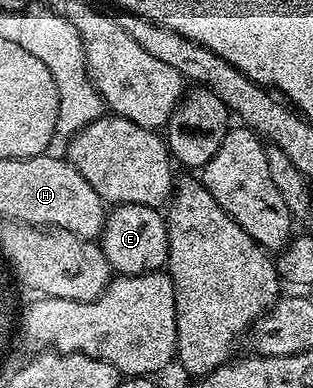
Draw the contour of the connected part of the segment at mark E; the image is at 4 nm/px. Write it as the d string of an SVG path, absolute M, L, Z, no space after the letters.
M114 205L105 214L105 223L101 229L101 234L99 236L99 244L103 255L107 259L110 270L114 274L124 275L130 277L131 275L143 275L144 273L156 273L158 271L164 270L166 268L169 259L169 236L167 235L167 227L165 226L165 219L160 208L152 209L146 205Z

